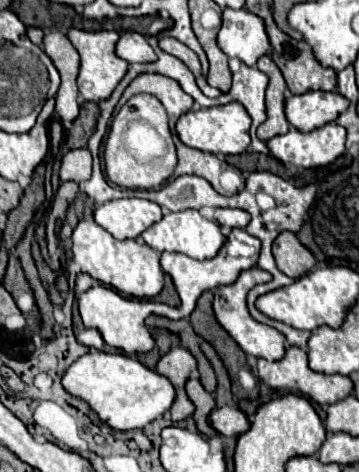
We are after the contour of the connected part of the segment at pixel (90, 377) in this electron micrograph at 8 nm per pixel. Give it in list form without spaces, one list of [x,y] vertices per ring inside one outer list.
[[[95,348],[75,360],[63,374],[61,382],[69,394],[85,400],[105,424],[121,432],[147,426],[157,416],[163,416],[175,400],[175,388],[167,378],[149,370],[139,360],[123,354],[99,352]]]

